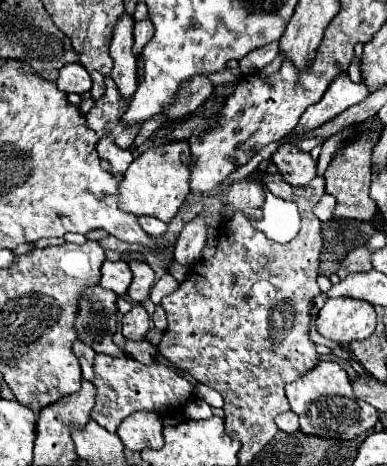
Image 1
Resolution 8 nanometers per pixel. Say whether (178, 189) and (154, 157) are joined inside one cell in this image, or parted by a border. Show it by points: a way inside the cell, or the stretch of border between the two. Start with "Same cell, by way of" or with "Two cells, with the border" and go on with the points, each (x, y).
Same cell, by way of (168, 169)

